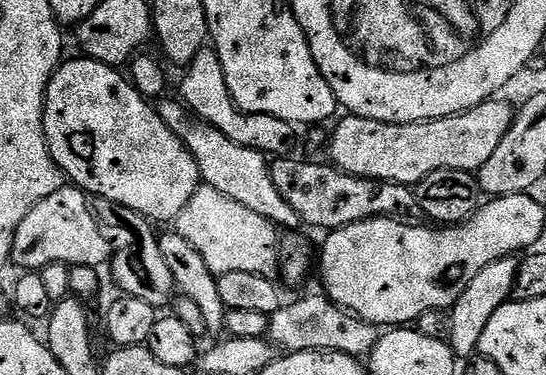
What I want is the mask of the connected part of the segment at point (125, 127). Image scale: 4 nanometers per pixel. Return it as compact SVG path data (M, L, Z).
M76 56L62 61L51 76L45 93L43 128L47 148L55 164L72 185L93 198L106 198L142 214L154 224L172 223L187 208L191 196L202 185L199 168L191 152L163 124L156 109L147 101L122 71L115 66L96 62L94 58Z

